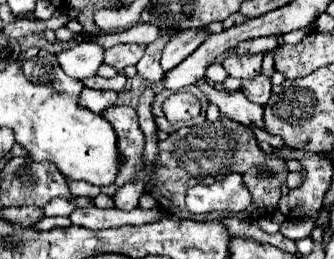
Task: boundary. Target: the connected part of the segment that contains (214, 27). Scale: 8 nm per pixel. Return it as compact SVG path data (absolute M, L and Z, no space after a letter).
M211 22L207 26L203 26L203 30L181 30L181 34L177 34L163 50L161 56L161 68L163 72L175 68L179 62L183 62L189 54L193 54L207 36L211 34L219 34L223 32L223 24L221 22Z

